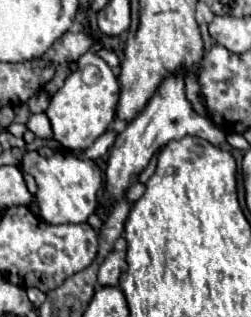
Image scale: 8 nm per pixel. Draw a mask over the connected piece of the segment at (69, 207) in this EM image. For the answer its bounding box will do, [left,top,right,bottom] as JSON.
[21,150,103,224]

